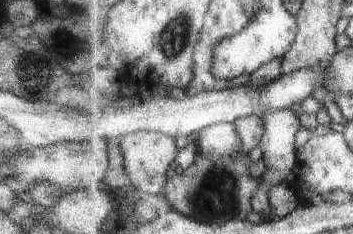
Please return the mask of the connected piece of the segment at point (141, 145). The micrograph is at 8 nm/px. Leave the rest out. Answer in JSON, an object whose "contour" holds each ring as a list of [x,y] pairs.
{"contour":[[[142,130],[128,134],[116,142],[117,166],[128,172],[128,180],[136,184],[136,188],[144,190],[149,194],[156,194],[156,197],[166,198],[166,184],[170,181],[168,170],[176,167],[176,156],[179,156],[180,150],[176,144],[176,136],[165,134],[161,131]]]}

